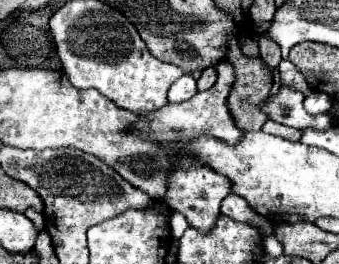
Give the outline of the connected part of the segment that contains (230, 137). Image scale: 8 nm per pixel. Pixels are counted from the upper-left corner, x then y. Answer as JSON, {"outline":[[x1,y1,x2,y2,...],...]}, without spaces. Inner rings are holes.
{"outline":[[220,62,216,66,216,70,218,70,218,80,216,80,216,84,210,90,198,92,186,102,178,102,178,104,170,104,168,102,160,110,150,112,146,116,146,120,140,120,138,124,134,124,134,128,138,128,138,132,142,132,144,136,154,136,154,140,160,140,162,144,170,144,176,138,190,140,190,138,200,136,200,134,210,134,210,136,220,138,220,140,224,140,228,144,238,142,242,138,242,130,238,130,234,126,234,120,232,120,232,116,230,116,230,112,226,108,226,98,228,98,230,86,234,82,234,70,226,62],[176,132,182,132,182,134,178,136]]}

